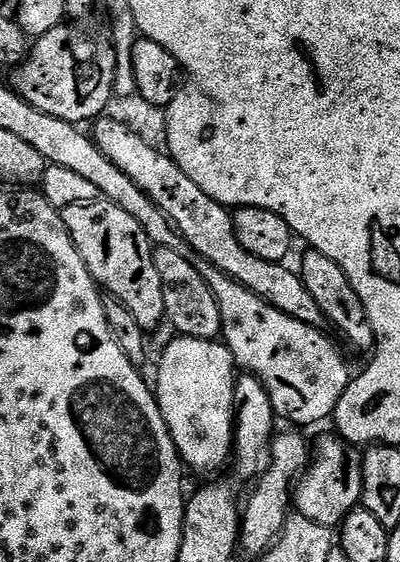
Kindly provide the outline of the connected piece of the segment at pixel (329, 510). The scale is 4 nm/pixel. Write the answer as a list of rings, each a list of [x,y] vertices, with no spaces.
[[[333,437],[322,438],[318,447],[313,447],[312,457],[292,494],[301,517],[331,528],[343,522],[362,500],[362,454],[354,451],[357,449],[351,448],[345,438]]]

